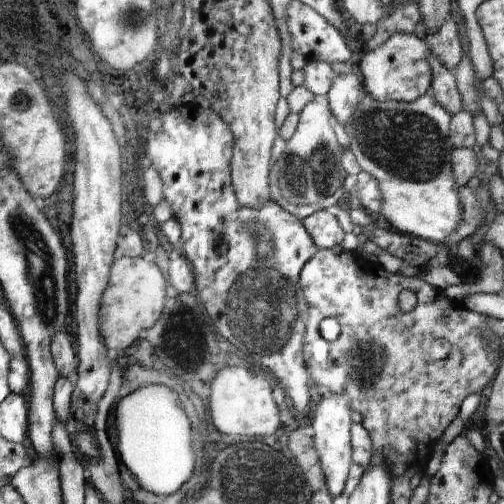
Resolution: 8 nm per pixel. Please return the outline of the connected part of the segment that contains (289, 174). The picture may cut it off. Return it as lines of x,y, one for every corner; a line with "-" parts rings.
319,97
308,103
299,113
299,125
292,137
286,141
284,151
275,162
278,170
276,181
286,202
317,206
324,210
332,204
338,204
349,186
348,174
340,162
342,146
332,129
331,114
328,101

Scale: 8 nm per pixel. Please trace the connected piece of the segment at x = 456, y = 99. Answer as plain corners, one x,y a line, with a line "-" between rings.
432,50
428,54
427,60
432,72
431,90
434,98
440,102
440,106
444,106
444,110
450,112
451,116
458,114
463,107
456,85
455,72
444,68
442,62
432,54

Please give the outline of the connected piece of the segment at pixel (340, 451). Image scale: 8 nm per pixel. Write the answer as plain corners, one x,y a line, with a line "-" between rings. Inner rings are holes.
336,393
322,397
316,406
314,414
310,416
312,430
314,430
314,435
311,436
313,447
319,454
319,463
324,473
325,487
333,499
340,496
340,493
344,490
353,463
351,459
351,424
353,423
350,419
351,412
351,405
347,395

